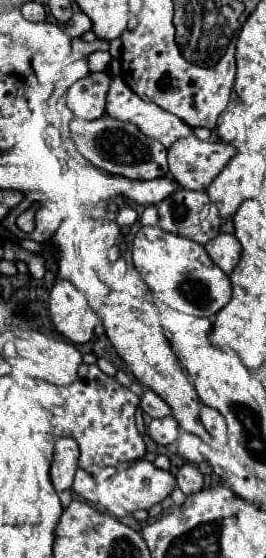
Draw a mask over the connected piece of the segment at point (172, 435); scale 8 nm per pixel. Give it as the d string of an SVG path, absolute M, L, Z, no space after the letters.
M161 417L161 419L153 419L147 427L147 435L159 443L159 445L171 445L177 441L179 437L179 425L173 417Z

